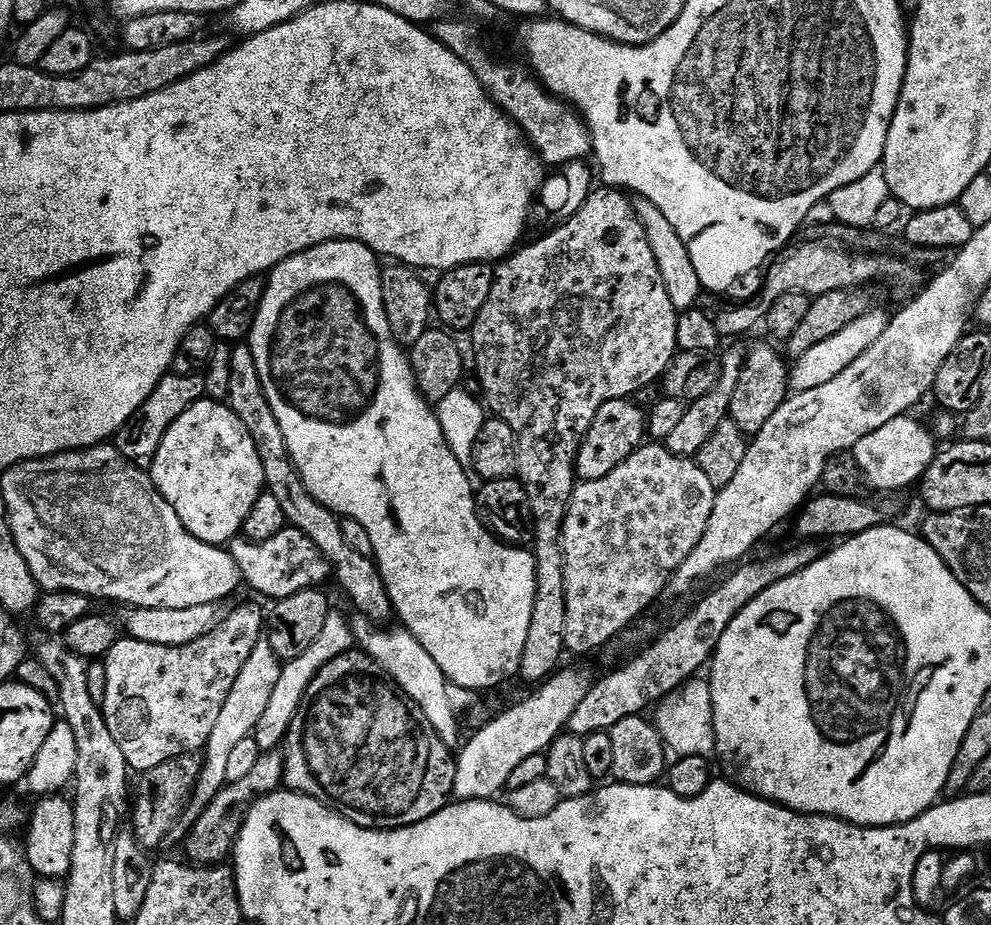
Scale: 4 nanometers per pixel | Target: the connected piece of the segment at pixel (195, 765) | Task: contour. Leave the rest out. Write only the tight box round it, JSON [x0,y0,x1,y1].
[131,755,201,850]

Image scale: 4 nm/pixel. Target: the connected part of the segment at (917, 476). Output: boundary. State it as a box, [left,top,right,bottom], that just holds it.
[854,418,938,494]

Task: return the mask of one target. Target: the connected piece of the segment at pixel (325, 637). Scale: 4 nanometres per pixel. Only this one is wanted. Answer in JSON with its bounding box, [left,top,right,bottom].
[254,614,350,750]

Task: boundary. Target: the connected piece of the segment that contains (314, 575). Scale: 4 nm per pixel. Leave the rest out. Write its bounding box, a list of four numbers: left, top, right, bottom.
[227,526,330,601]

